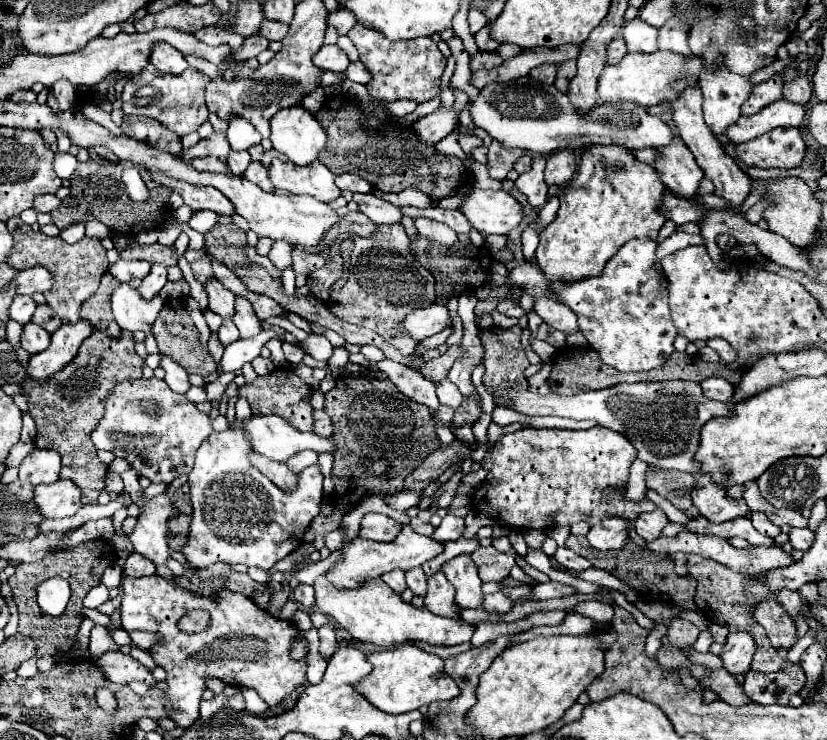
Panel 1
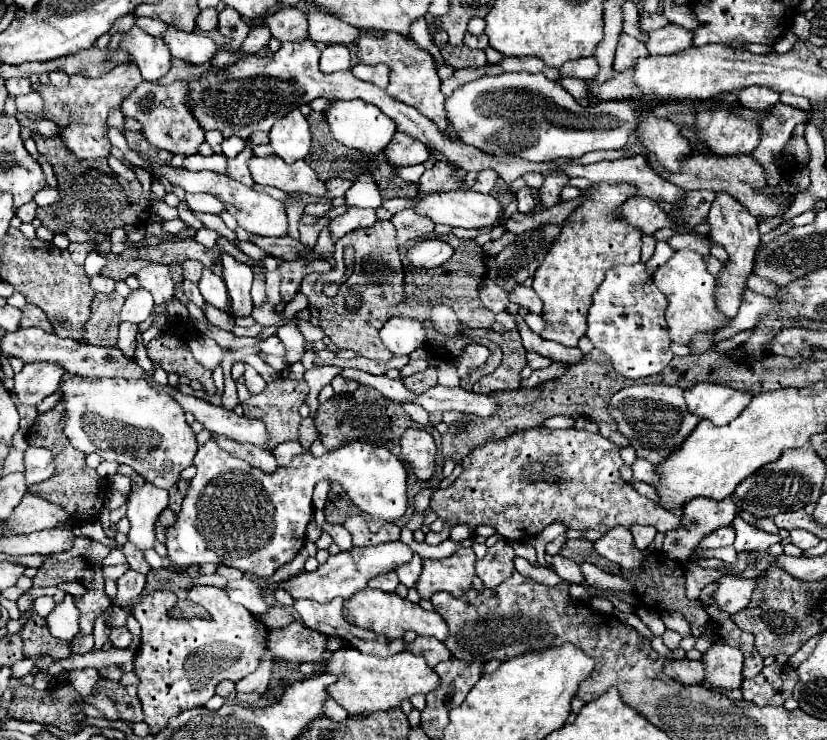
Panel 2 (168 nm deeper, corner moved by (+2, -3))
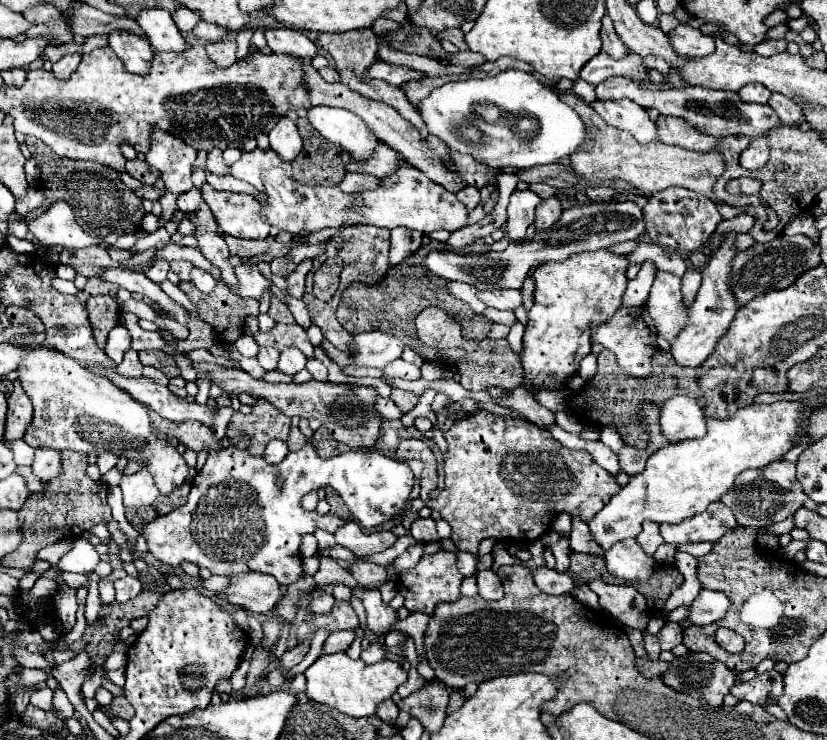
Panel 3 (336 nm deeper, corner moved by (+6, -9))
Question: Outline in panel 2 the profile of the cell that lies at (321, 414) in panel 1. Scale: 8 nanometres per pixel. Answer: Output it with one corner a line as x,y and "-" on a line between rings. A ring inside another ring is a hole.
303,419
301,421
301,429
299,429
299,443
303,445
303,449
309,449
311,443
317,439
317,429
315,429
315,423
313,419

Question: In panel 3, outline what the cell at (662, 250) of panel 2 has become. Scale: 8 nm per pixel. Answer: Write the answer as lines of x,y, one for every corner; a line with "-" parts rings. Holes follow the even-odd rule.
645,261
641,265
641,271
639,275
629,281
627,285
627,291
623,295
623,305
627,303
627,307
637,307
637,305
643,305
647,301
647,295
649,295
649,289
651,289
651,283
655,279
655,273
657,273
657,265
653,261

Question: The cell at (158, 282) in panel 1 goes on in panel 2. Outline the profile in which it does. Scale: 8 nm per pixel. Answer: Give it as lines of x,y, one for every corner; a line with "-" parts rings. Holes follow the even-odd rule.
137,289
127,297
127,301
121,309
121,321
139,325
149,317
151,309
153,309
151,293
147,293
147,289

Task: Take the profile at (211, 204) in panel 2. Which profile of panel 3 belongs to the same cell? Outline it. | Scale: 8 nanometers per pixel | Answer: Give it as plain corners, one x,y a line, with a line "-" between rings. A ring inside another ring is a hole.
191,189
183,195
177,197
177,207
183,211
183,213
191,213
191,211
197,211
199,209
199,203
203,203
203,197
199,195
199,189

